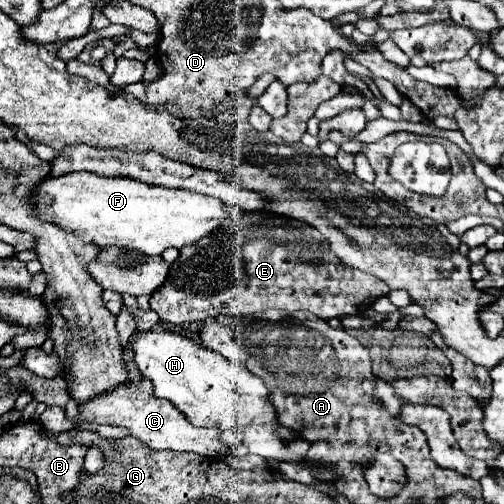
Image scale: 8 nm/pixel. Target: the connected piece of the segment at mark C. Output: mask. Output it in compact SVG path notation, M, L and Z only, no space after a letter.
M142 378L136 382L120 384L118 388L96 396L96 400L86 400L86 404L78 406L78 418L88 424L106 424L126 428L130 436L142 440L152 450L176 450L176 452L196 452L200 456L226 454L228 448L218 442L218 428L196 428L192 426L170 400L158 400L154 396L150 380Z

